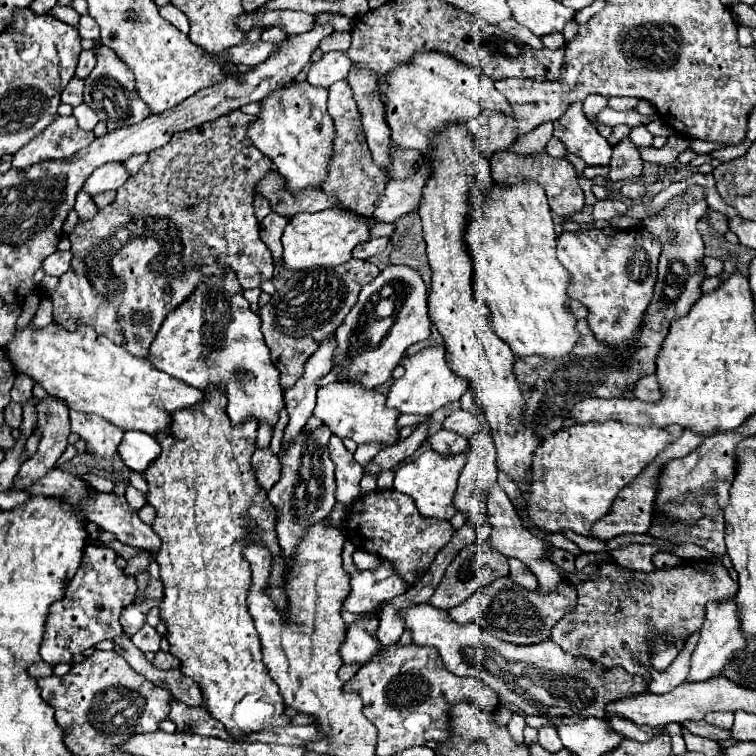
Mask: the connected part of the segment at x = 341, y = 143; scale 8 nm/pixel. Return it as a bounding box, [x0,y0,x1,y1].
[322,80,386,216]

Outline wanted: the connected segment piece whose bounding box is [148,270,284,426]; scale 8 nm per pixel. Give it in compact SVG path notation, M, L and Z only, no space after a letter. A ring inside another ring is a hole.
M226 270L226 274L210 276L208 280L202 280L196 292L188 296L184 306L174 308L168 318L164 318L152 346L148 360L162 372L206 392L214 386L226 386L228 394L228 416L232 424L244 422L244 418L254 416L256 420L266 420L270 426L278 422L278 412L284 406L284 390L280 388L280 372L270 360L270 350L264 342L264 336L260 332L260 318L256 312L250 310L248 300L242 296L244 290L240 290L240 284L236 280L236 274L232 270Z

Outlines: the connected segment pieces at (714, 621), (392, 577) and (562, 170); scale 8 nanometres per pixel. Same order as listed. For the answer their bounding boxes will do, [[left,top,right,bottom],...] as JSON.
[[688,598,746,680],[342,540,412,614],[490,150,584,218]]

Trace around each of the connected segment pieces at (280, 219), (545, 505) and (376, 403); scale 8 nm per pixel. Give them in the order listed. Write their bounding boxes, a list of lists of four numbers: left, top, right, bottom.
[[260,214,286,262],[526,422,670,536],[314,382,400,446]]

